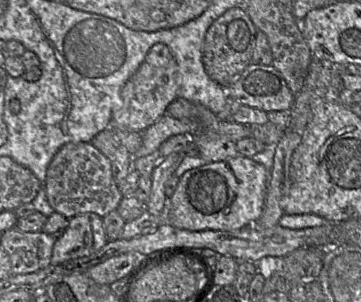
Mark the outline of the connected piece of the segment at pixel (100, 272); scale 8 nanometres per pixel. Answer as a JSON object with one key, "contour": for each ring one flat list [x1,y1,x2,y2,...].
{"contour":[[127,252,113,256,99,264,90,267,85,274,98,284,110,285,129,273,145,254,140,252]]}

